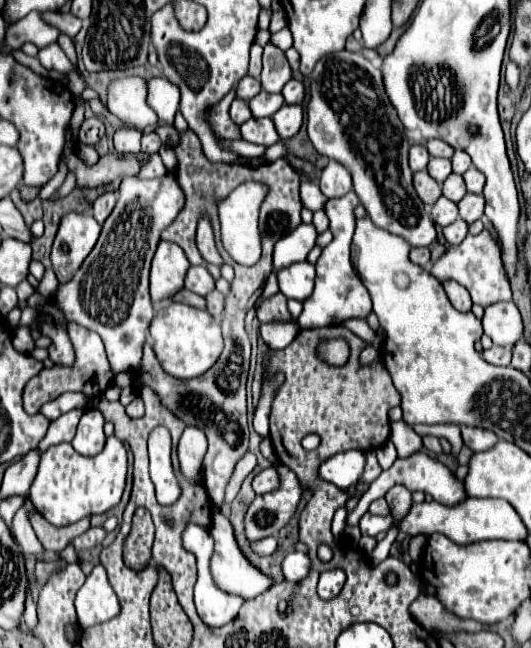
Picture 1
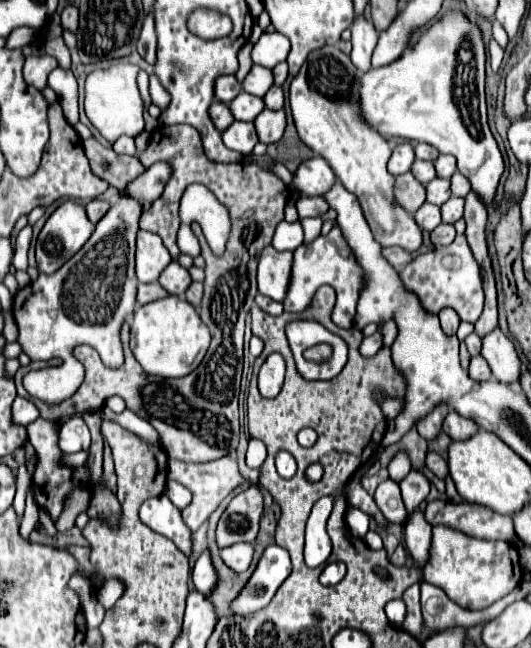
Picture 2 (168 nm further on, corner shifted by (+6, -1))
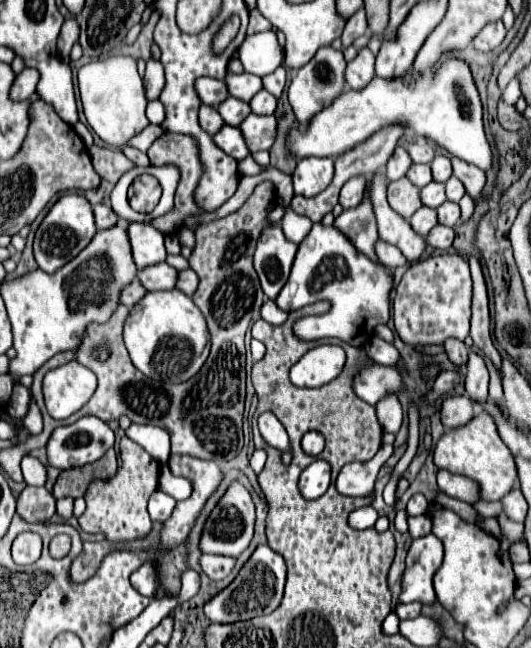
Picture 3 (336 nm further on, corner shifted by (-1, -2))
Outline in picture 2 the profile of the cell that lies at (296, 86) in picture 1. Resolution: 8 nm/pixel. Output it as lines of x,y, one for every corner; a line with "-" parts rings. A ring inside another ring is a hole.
271,86
271,90
263,96
263,100
265,100
265,106
267,106
269,110
279,110
279,108
283,108
283,104
285,104
283,88
281,88
281,86

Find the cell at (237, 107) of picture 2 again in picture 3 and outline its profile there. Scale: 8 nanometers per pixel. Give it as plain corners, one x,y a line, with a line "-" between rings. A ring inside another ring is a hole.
234,97
224,99
216,109
218,109
218,113
222,115
222,121
224,121
226,125
232,125
232,127
238,127
238,125
242,123
242,119
250,113
248,103
238,101
238,99
234,99

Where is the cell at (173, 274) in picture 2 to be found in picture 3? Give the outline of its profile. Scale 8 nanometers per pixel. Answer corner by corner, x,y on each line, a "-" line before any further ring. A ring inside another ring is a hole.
156,263
138,271
138,279
146,291
174,289
176,277
178,277
178,271
168,263

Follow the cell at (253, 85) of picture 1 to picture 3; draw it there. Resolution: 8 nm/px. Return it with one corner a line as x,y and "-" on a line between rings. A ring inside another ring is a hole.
198,77
194,81
194,91
198,91
198,97
204,105
212,105
212,107
218,107
228,97
226,83
212,77

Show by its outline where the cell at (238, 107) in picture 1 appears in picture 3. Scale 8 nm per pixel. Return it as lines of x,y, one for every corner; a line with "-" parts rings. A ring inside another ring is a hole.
204,105
202,109
198,109
198,123
210,135
214,135
214,131
220,131
220,127
224,125
218,111
214,107
210,107
210,105

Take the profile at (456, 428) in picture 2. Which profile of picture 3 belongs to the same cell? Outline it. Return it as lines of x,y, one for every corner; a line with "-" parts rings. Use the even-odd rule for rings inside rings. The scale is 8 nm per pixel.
448,395
442,401
440,417
442,417
442,423
444,423
446,429
454,429
454,427
466,425
474,417
472,401
466,395

